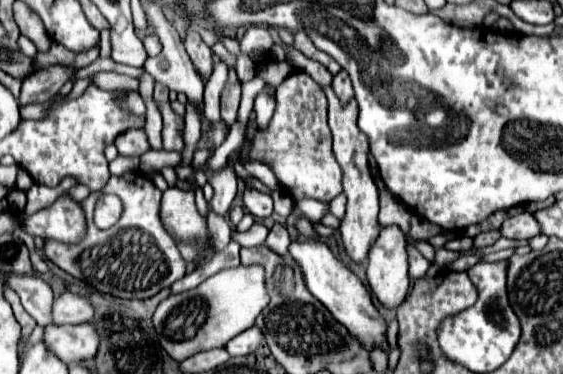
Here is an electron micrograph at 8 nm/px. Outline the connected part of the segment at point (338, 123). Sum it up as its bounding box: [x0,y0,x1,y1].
[321,85,379,265]

